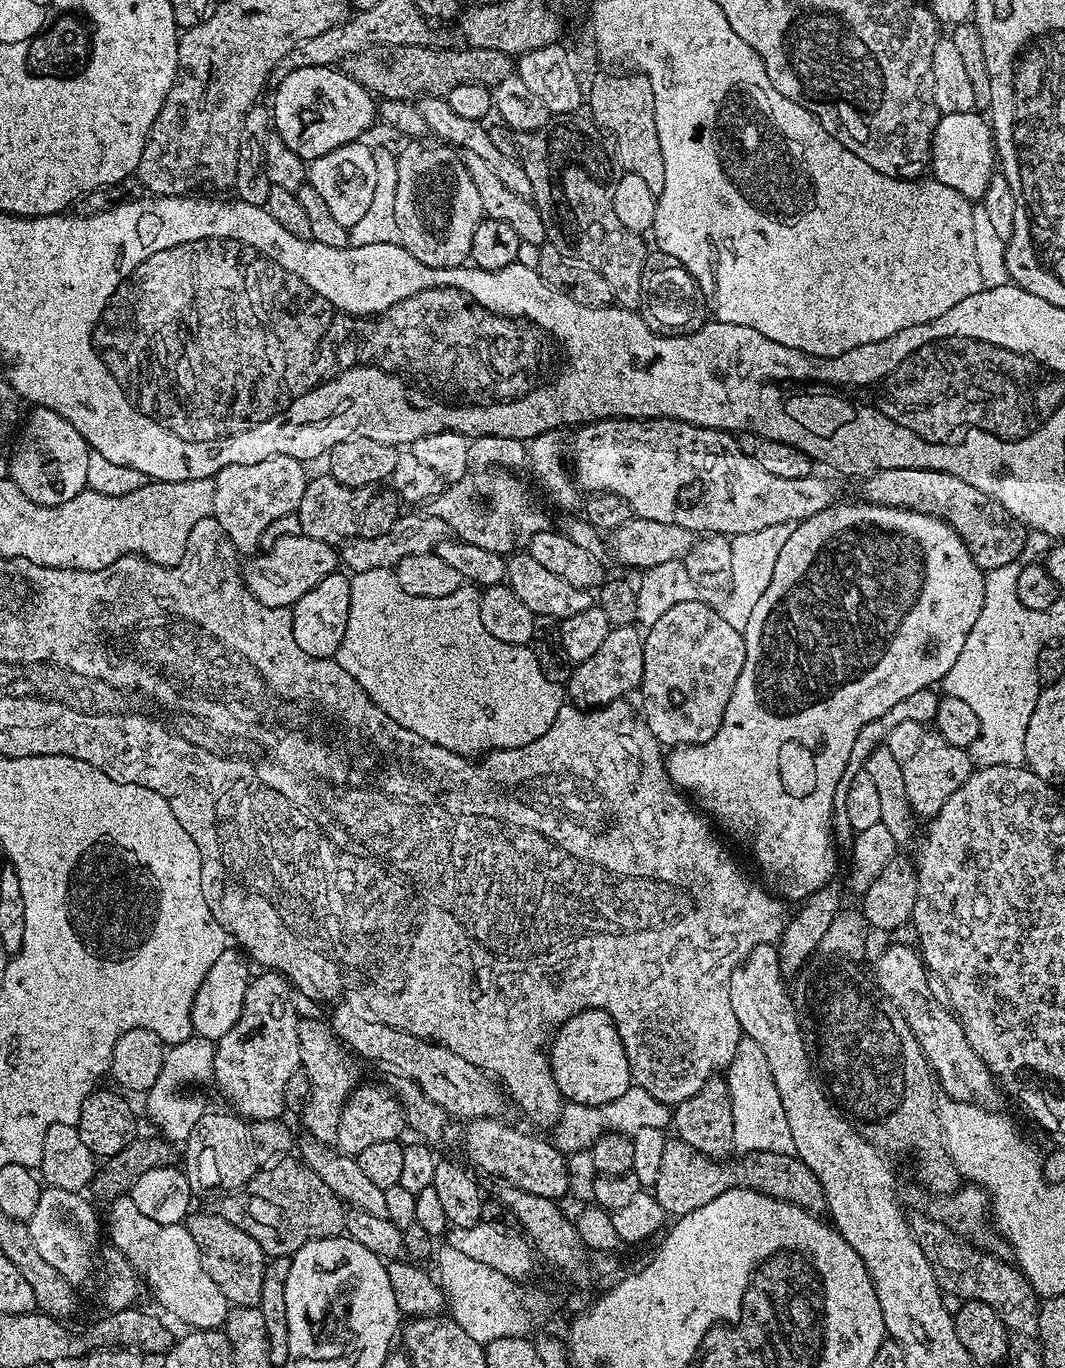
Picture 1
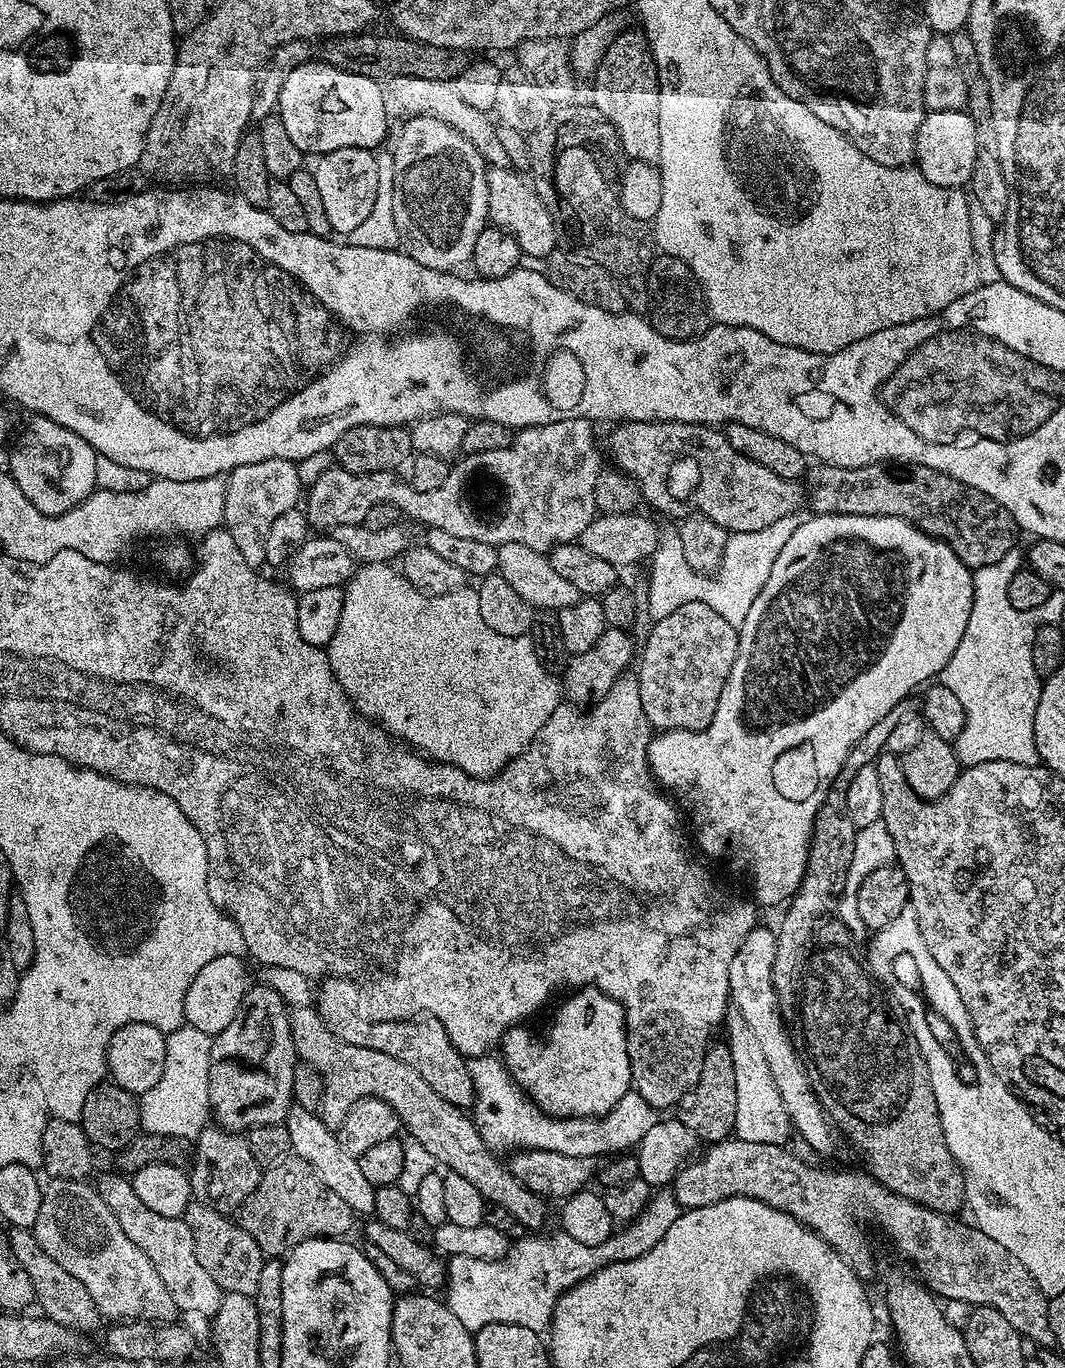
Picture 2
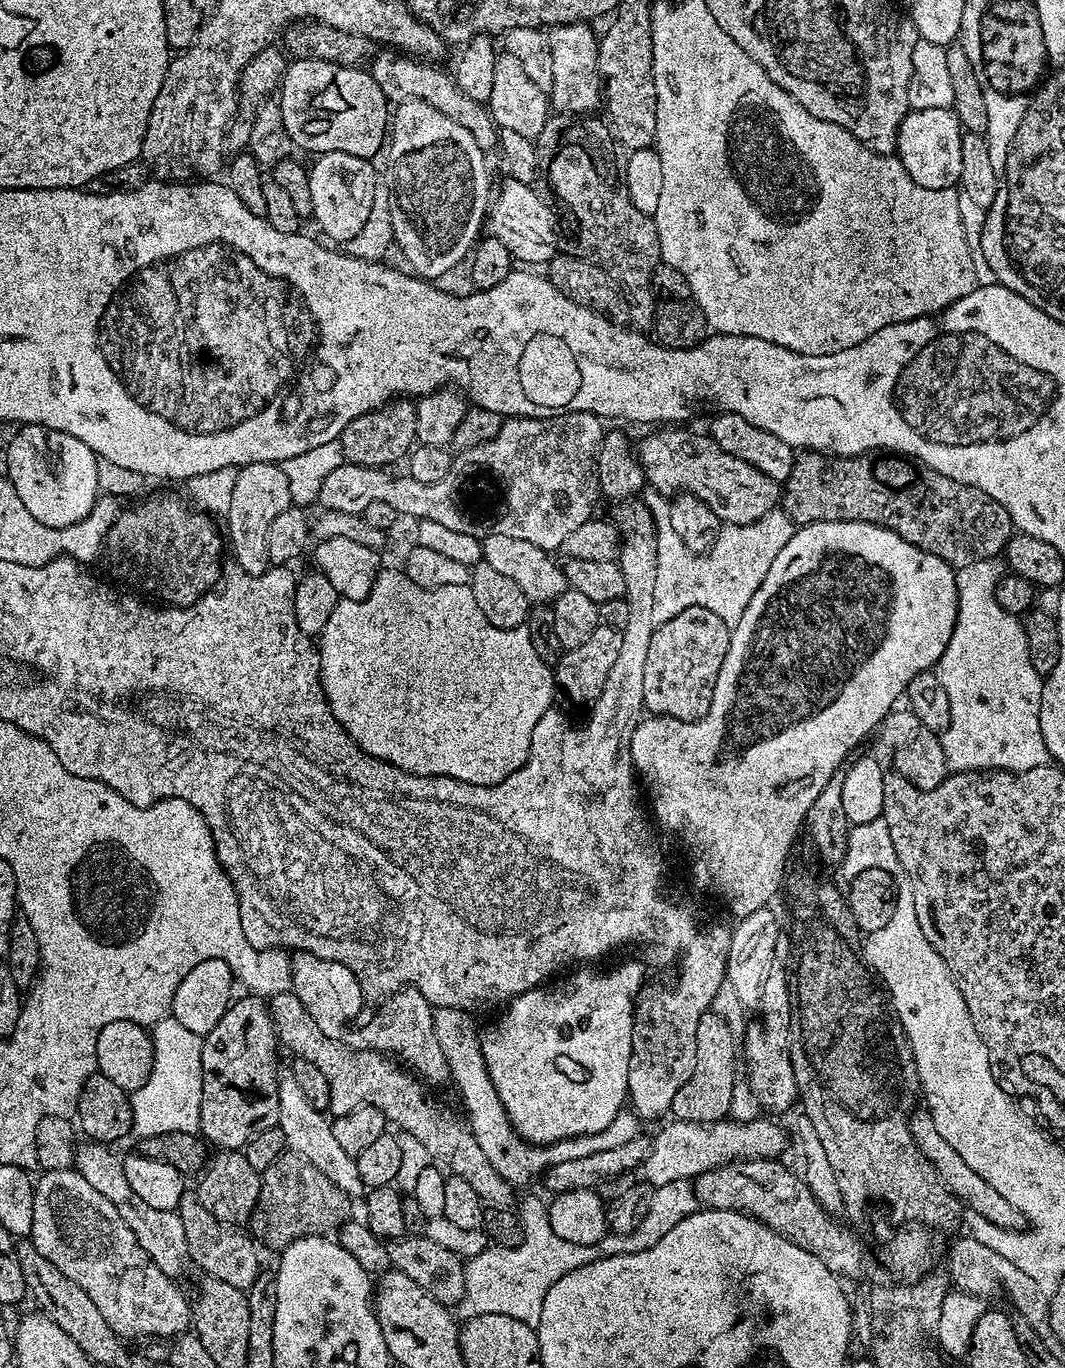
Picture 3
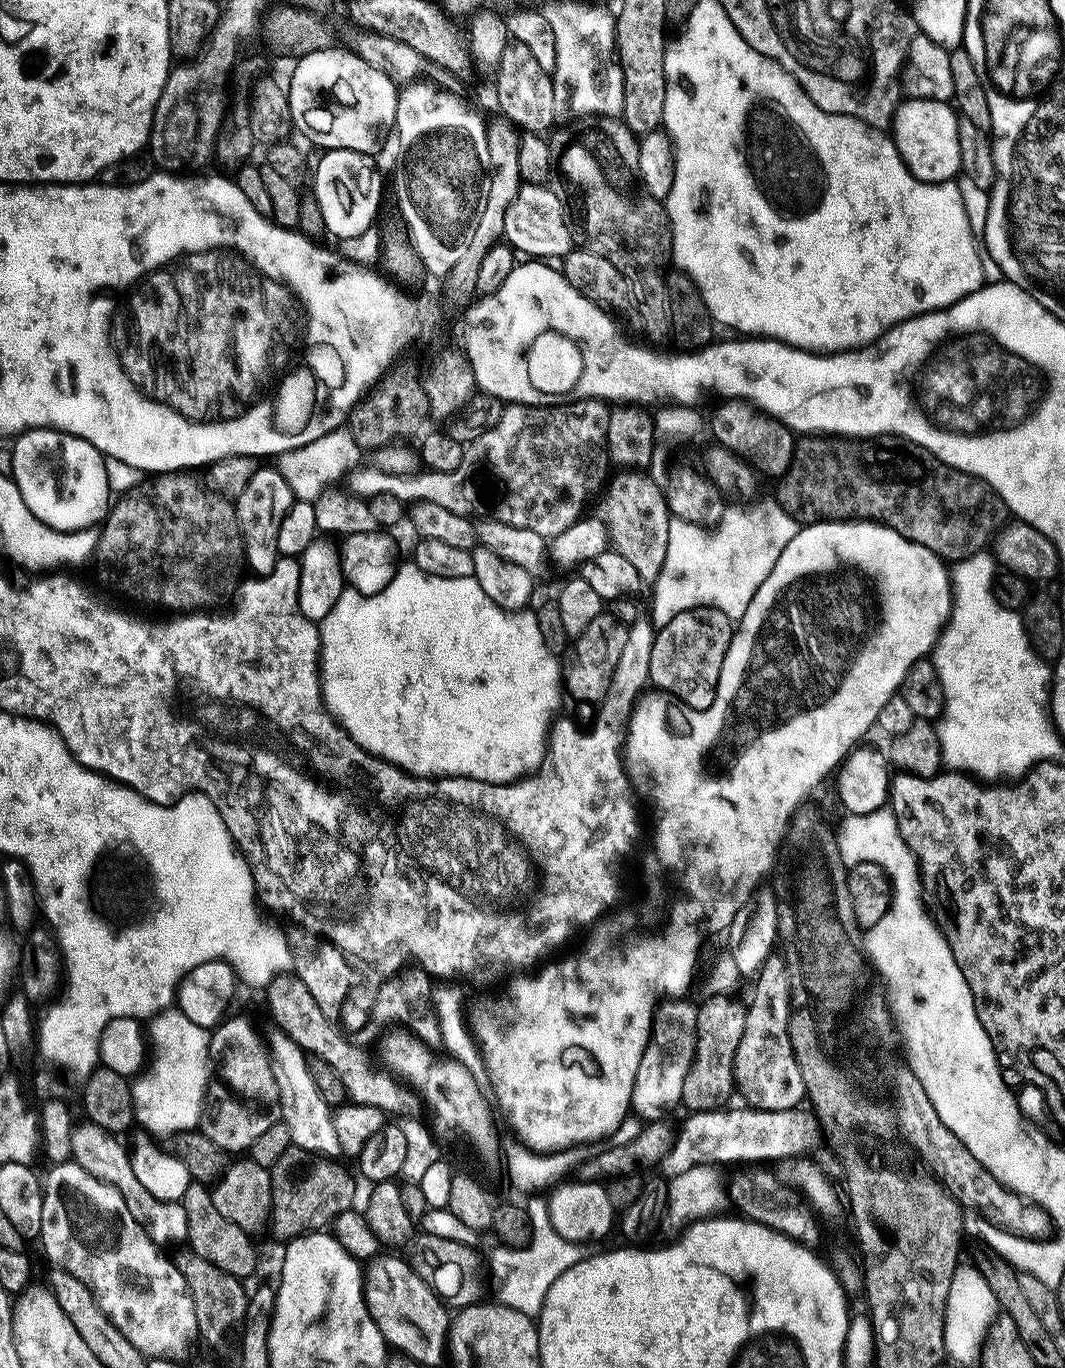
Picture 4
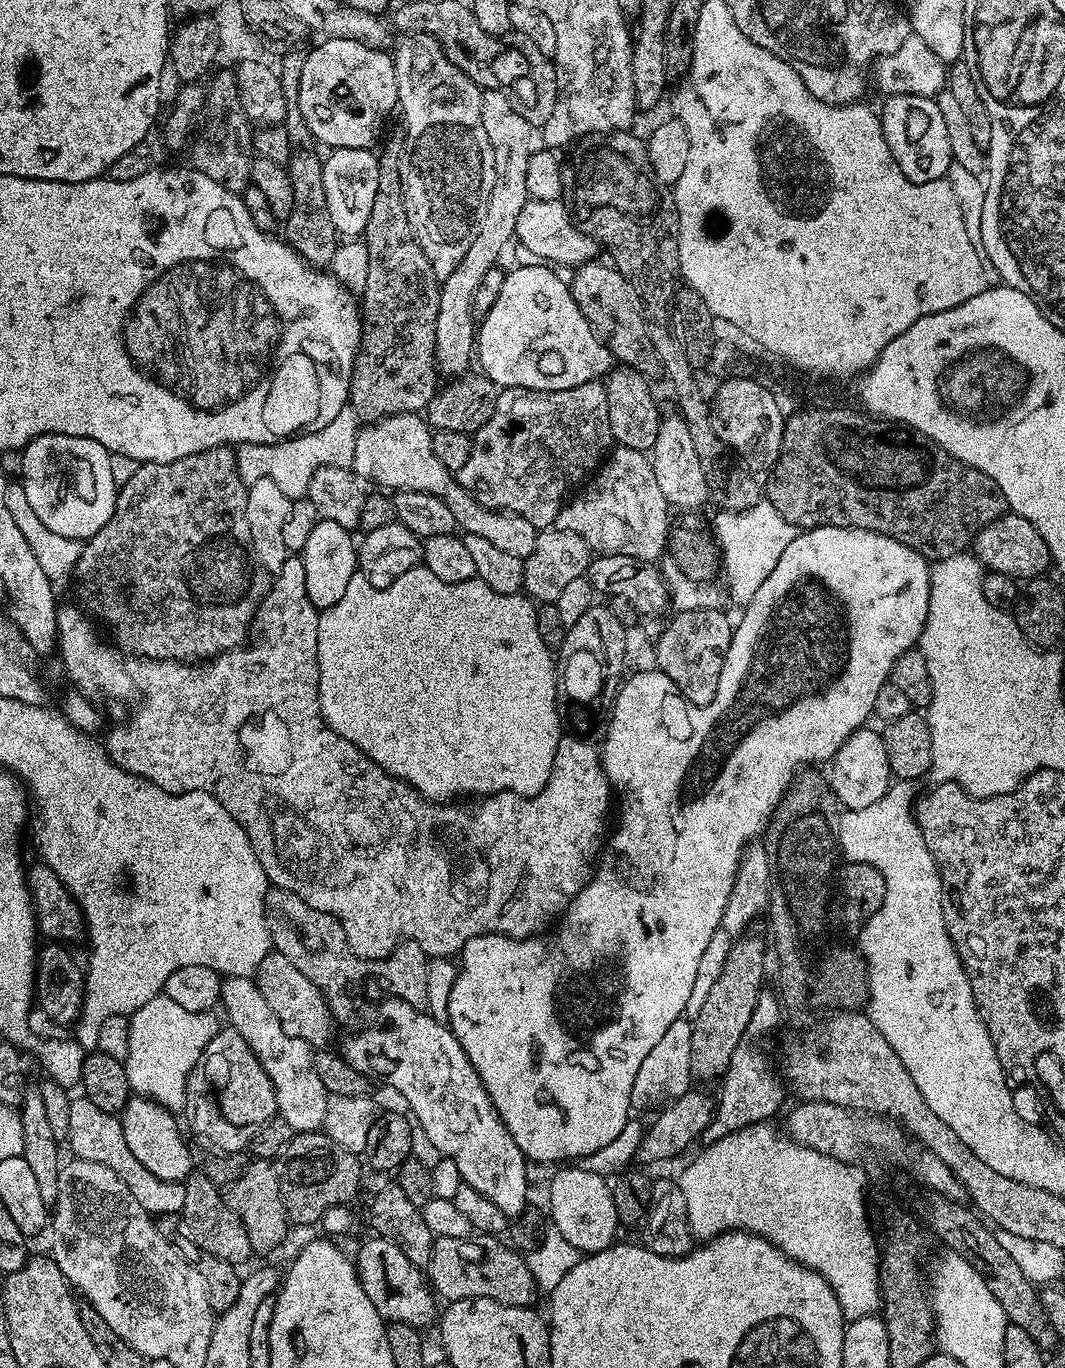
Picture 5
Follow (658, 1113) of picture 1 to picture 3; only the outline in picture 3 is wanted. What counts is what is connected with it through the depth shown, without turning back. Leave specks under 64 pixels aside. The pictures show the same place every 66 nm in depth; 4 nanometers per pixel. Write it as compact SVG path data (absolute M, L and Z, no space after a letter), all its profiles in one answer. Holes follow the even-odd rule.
M451 1006L437 1007L434 1012L436 1037L440 1039L451 1075L454 1080L456 1076L460 1086L468 1110L466 1123L471 1128L478 1146L482 1146L486 1158L490 1158L490 1166L494 1166L494 1170L498 1170L498 1174L502 1174L502 1178L506 1178L508 1184L513 1186L528 1184L535 1176L536 1179L543 1177L548 1169L558 1166L558 1162L571 1162L573 1158L587 1158L590 1154L602 1154L602 1150L622 1146L630 1142L630 1138L641 1135L640 1117L631 1110L622 1110L617 1116L611 1117L603 1128L590 1130L585 1136L567 1135L553 1139L551 1144L533 1144L532 1141L524 1139L510 1122L502 1098L498 1098L498 1090L494 1088L494 1082L484 1065L484 1058L480 1055L477 1033L472 1033L464 1025L464 1016L463 1011Z

